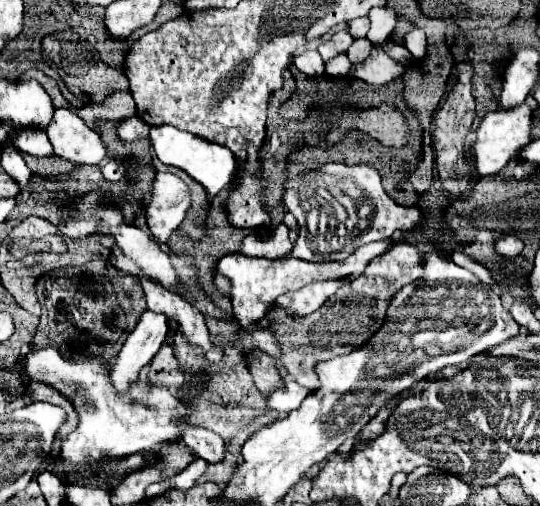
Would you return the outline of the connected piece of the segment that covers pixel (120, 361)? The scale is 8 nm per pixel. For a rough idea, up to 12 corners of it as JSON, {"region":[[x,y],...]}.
{"region":[[144,311],[110,377],[124,391],[162,347],[166,315]]}

